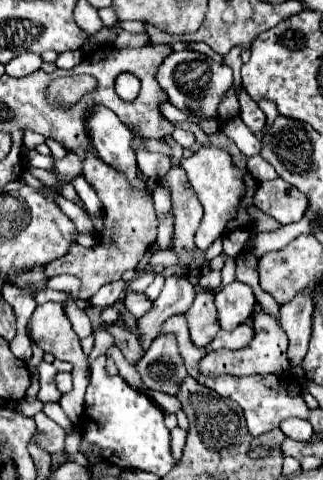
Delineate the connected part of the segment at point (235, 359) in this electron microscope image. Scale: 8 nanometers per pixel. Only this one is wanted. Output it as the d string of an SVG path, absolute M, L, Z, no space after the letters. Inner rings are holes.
M255 305L255 339L239 349L239 351L229 351L229 349L219 349L219 351L211 351L207 353L201 361L199 361L199 371L203 375L211 375L211 377L221 377L221 375L235 375L235 377L247 377L247 375L269 375L269 373L285 373L289 369L289 361L287 361L287 337L283 333L283 329L279 329L277 321L269 315L263 313L263 309L259 305Z

